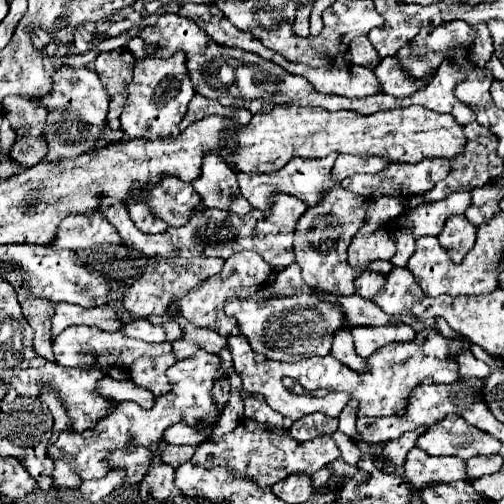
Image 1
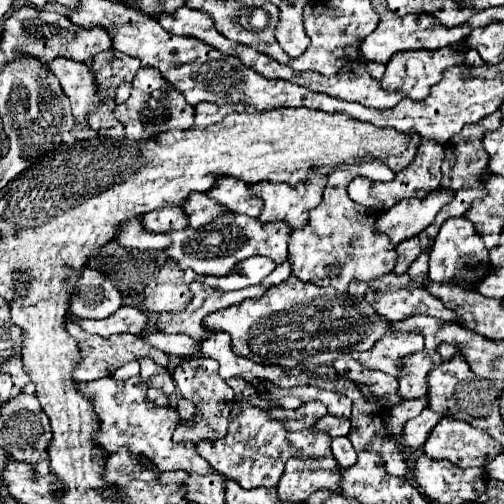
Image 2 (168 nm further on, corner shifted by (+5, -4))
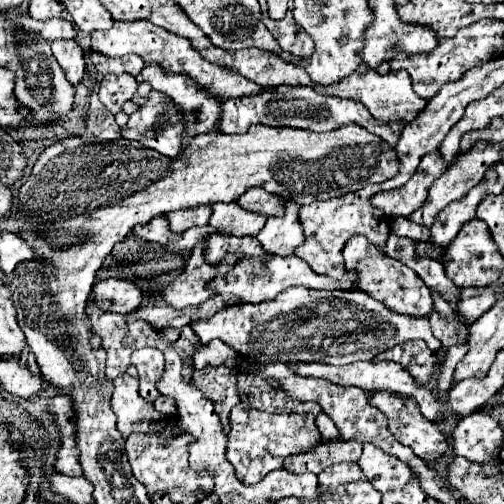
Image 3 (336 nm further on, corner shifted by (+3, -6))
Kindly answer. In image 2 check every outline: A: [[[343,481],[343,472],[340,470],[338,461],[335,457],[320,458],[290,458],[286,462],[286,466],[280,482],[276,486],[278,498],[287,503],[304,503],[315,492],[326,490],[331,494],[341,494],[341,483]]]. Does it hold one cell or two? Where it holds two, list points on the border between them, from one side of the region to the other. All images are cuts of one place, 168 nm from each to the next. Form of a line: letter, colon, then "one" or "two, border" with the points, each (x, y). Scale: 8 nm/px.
A: one

